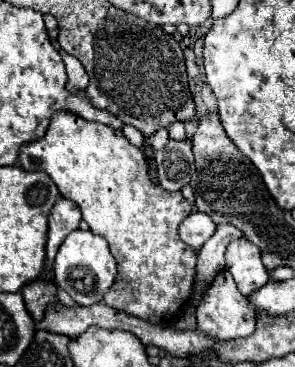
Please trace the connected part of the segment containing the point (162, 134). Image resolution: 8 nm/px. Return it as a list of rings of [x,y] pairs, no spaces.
[[[160,128],[151,138],[151,146],[154,150],[162,149],[170,139],[167,128]]]

